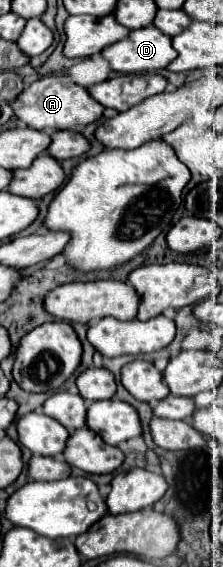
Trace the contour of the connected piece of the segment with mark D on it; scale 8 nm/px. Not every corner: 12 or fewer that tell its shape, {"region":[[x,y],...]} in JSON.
{"region":[[154,25],[132,31],[102,55],[118,73],[150,73],[176,59]]}

